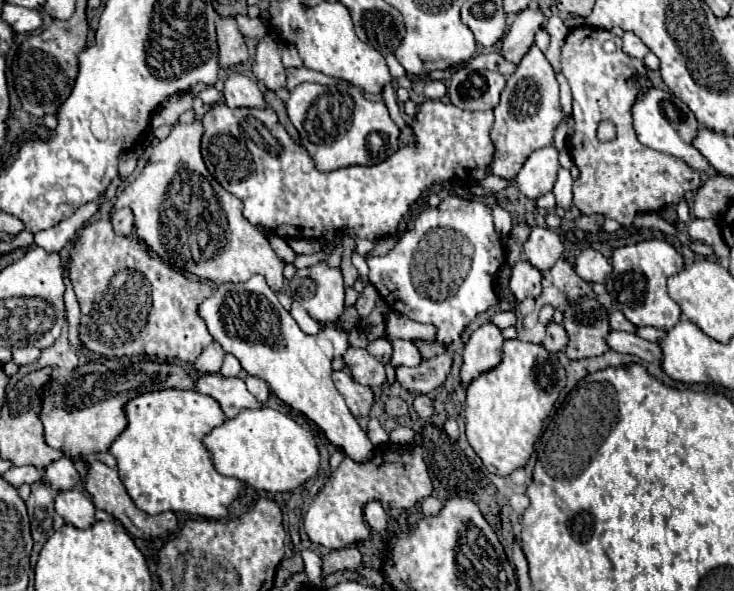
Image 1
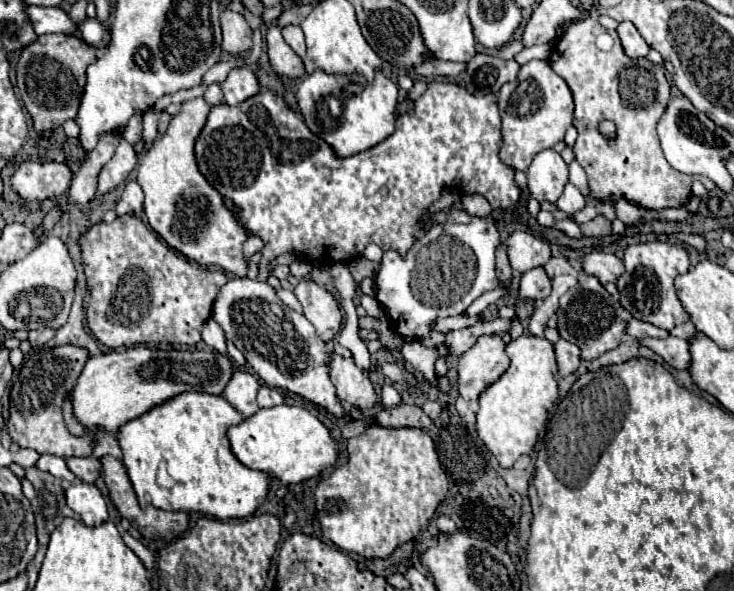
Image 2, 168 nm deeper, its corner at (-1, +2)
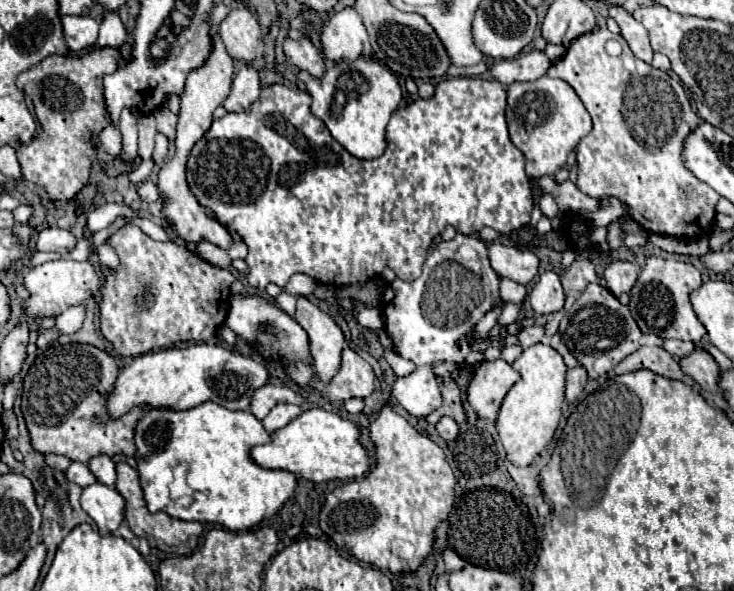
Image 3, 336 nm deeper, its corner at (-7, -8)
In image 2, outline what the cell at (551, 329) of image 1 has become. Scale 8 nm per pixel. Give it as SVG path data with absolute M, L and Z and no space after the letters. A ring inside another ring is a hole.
M559 338L555 342L555 356L557 356L557 366L559 366L559 374L567 376L569 372L575 372L579 366L579 348L571 342L567 342L565 338Z

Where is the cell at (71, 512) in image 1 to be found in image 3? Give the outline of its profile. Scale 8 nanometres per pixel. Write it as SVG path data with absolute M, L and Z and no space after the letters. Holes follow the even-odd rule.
M101 482L83 488L81 506L97 522L101 534L115 532L125 516L125 498Z

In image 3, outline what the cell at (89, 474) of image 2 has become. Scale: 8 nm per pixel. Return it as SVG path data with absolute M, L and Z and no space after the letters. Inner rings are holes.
M99 454L99 456L95 456L91 462L89 462L89 468L91 468L91 472L97 476L97 480L99 482L103 482L103 484L107 484L107 486L113 486L115 484L115 462L113 462L113 458L111 456L107 456L107 454Z

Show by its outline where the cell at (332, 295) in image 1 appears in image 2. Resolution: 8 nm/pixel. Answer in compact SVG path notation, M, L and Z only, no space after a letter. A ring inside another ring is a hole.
M313 280L299 282L295 286L295 296L303 304L303 316L317 328L317 334L325 342L331 342L339 334L343 322L341 306L335 296Z

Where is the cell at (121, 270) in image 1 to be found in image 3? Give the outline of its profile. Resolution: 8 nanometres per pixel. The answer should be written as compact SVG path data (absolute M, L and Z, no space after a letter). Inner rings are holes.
M123 224L109 236L107 242L117 244L121 268L117 272L105 270L105 284L101 290L101 332L113 344L117 354L141 356L159 348L173 346L177 342L209 342L215 336L215 330L225 322L229 312L229 286L235 282L235 276L229 270L205 262L197 254L171 240L155 242L135 224Z

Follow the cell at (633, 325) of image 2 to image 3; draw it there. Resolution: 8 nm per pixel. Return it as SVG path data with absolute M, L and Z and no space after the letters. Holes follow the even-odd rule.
M663 340L663 348L665 350L671 350L671 354L675 354L679 358L689 356L693 350L703 350L695 342L683 342L683 340Z

